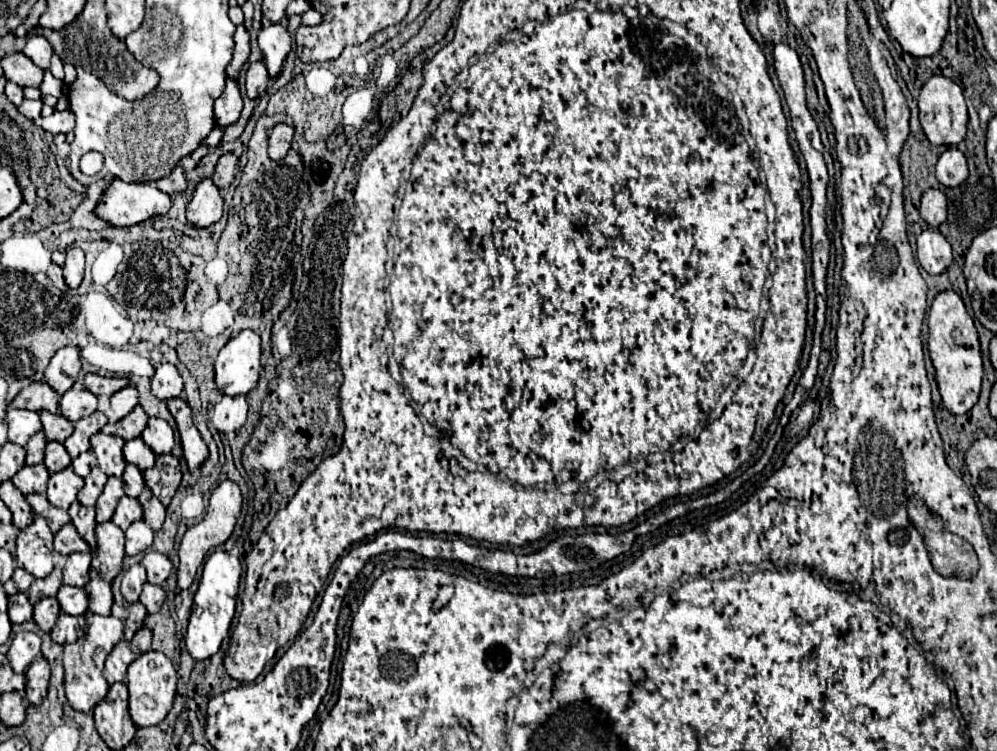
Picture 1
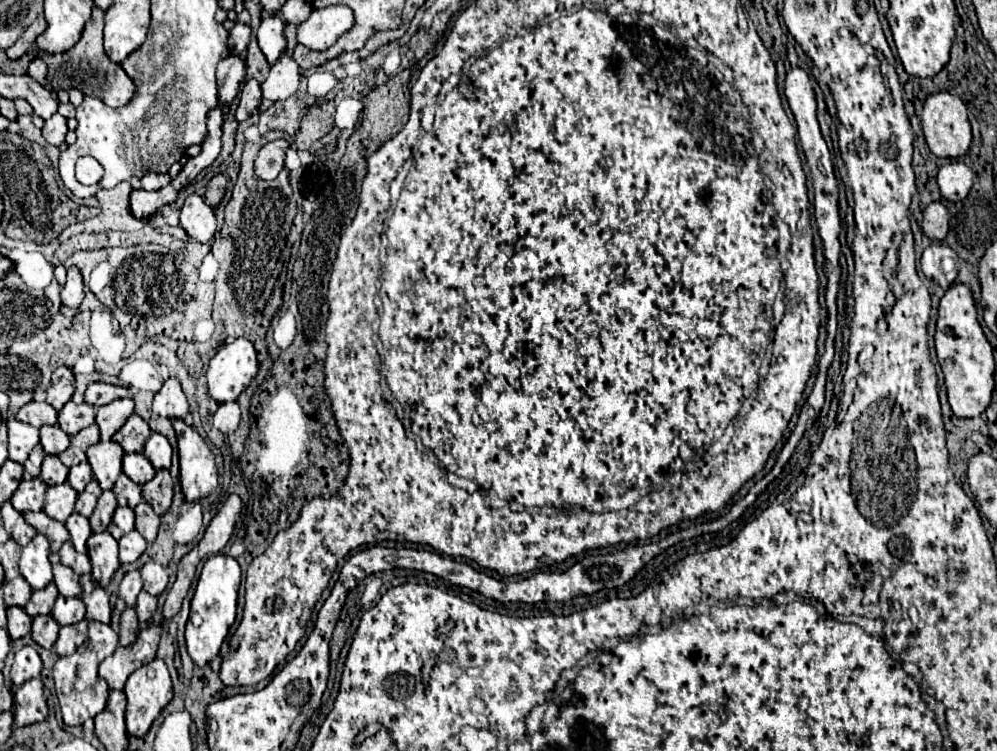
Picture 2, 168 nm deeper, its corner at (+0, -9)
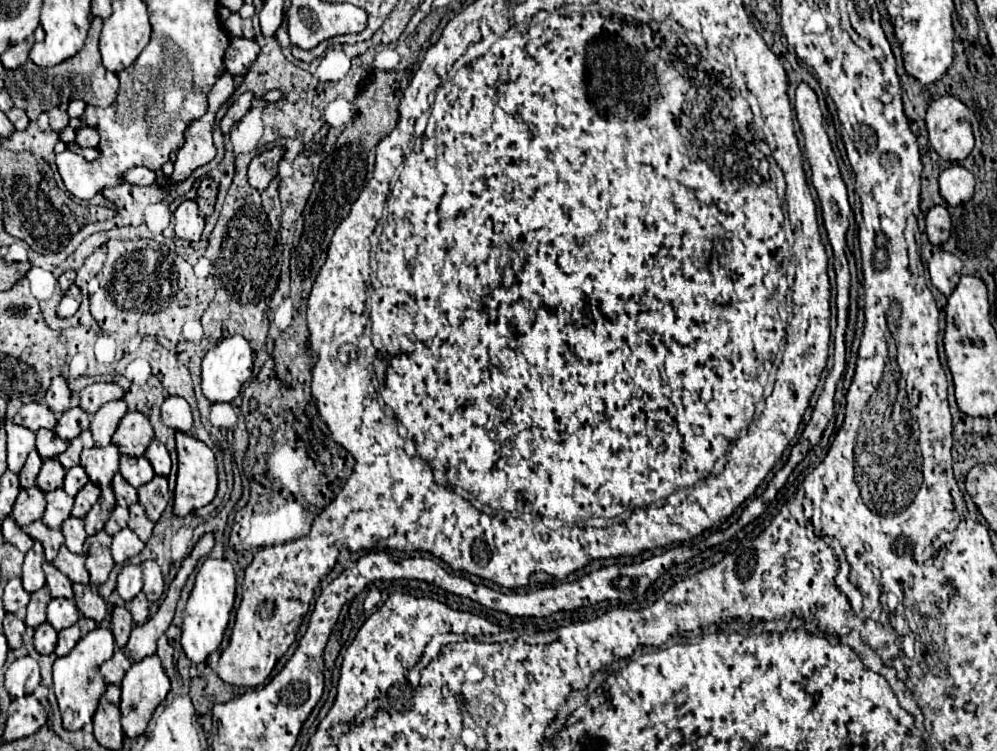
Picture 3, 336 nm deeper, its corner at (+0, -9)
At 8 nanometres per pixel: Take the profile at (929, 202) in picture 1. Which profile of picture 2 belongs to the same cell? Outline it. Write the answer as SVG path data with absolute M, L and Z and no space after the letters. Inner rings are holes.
M940 201L930 203L924 209L924 221L922 221L922 231L936 241L942 241L948 233L948 211Z

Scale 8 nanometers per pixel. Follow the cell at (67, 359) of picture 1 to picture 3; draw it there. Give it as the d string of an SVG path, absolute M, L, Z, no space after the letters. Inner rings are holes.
M54 377L50 389L46 391L46 403L54 413L62 413L66 409L70 409L70 389L64 377Z

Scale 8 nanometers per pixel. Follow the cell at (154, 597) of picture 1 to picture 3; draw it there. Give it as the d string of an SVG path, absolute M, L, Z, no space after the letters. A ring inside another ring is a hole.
M138 593L130 603L126 603L126 607L132 613L132 619L134 619L136 625L146 623L146 619L148 619L148 599L146 599L144 593Z

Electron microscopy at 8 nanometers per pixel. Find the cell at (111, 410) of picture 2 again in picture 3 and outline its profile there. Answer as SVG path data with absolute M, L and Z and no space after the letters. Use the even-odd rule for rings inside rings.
M122 399L110 401L100 411L94 413L92 423L90 423L90 433L94 437L96 447L110 445L110 439L112 439L112 435L114 435L124 413L126 413L126 403Z

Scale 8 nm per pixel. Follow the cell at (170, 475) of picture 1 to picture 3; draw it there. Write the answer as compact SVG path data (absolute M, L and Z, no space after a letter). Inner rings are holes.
M154 477L150 483L142 485L138 489L138 503L144 507L146 517L156 523L162 515L162 511L168 505L168 481L166 477Z

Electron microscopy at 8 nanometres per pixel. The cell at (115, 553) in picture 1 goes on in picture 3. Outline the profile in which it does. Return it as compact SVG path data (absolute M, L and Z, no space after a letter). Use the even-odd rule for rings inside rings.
M98 531L96 535L88 537L84 543L86 569L90 573L92 585L106 583L108 573L114 567L114 559L110 555L110 541L112 541L112 537L106 531Z

